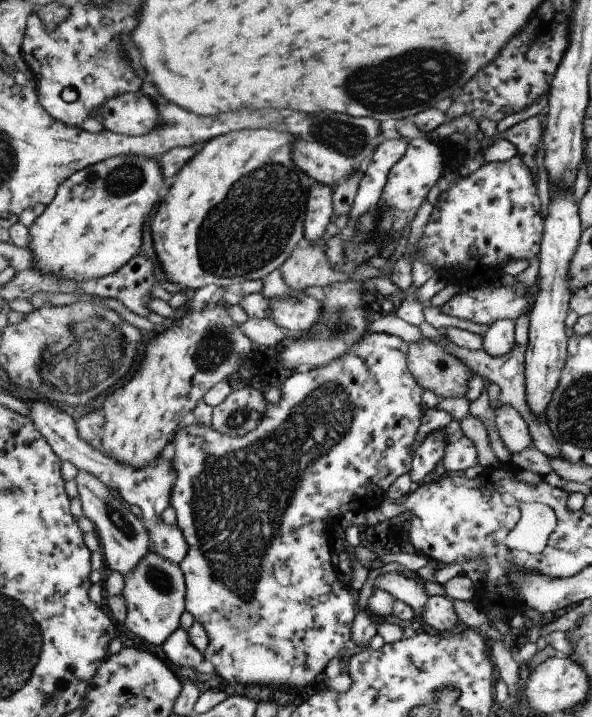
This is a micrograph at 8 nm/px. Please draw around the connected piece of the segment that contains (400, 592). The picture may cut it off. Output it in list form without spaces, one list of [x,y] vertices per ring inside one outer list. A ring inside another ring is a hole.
[[[395,571],[389,573],[383,573],[374,580],[374,589],[381,588],[381,590],[387,590],[395,596],[396,599],[403,601],[409,605],[413,611],[415,619],[419,620],[423,625],[423,629],[428,633],[431,632],[422,621],[423,610],[425,610],[425,604],[429,602],[430,594],[425,588],[425,581],[423,579],[411,578],[403,576]]]

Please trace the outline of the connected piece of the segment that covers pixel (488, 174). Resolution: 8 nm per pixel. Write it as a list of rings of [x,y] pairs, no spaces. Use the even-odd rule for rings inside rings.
[[[517,155],[505,162],[483,164],[475,173],[453,185],[441,197],[424,228],[424,234],[416,250],[424,255],[427,264],[437,270],[457,270],[457,272],[475,272],[479,266],[499,268],[509,260],[533,260],[540,256],[544,235],[543,216],[541,216],[541,198],[535,174],[525,164],[525,159]]]

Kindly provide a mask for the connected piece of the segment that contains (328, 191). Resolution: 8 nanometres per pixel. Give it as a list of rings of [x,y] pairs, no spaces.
[[[317,183],[311,188],[306,213],[305,232],[306,241],[317,242],[325,232],[329,232],[331,220],[334,216],[334,187]]]

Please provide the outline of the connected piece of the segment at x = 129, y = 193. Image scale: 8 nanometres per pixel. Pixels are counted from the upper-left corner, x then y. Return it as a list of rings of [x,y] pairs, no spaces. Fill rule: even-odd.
[[[122,154],[84,168],[59,187],[53,203],[28,227],[35,270],[77,284],[116,273],[141,252],[145,222],[163,190],[161,168],[145,156]]]

